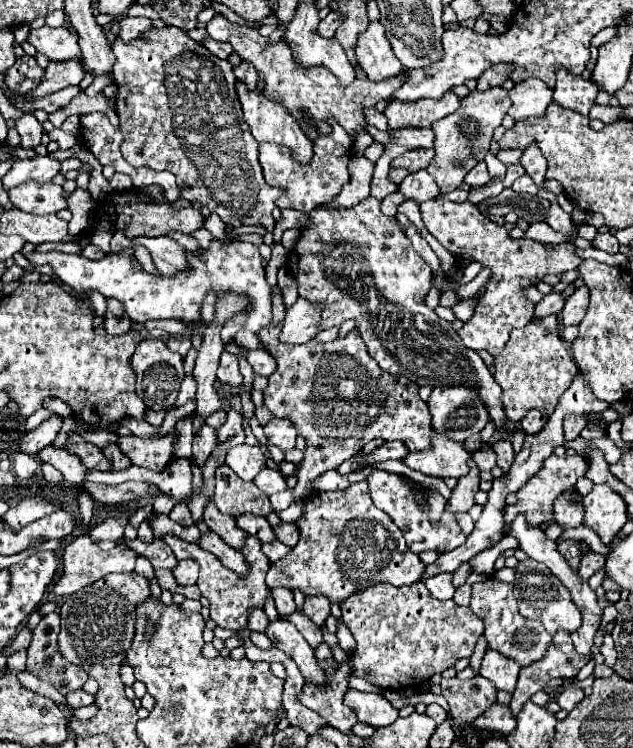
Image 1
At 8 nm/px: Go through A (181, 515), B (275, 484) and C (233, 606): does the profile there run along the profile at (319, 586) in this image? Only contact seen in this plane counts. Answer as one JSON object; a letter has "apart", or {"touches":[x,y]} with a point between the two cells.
{"A":"apart","B":"apart","C":{"touches":[265,577]}}

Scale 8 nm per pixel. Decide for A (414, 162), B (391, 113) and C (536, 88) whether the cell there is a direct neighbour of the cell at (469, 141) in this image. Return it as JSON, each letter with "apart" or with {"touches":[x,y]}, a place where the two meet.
{"A":{"touches":[432,158]},"B":{"touches":[448,115]},"C":{"touches":[510,100]}}

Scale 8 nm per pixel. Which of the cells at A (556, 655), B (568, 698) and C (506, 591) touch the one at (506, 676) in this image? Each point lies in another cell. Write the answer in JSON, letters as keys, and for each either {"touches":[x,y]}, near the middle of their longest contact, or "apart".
{"A":{"touches":[516,680]},"B":"apart","C":{"touches":[505,656]}}

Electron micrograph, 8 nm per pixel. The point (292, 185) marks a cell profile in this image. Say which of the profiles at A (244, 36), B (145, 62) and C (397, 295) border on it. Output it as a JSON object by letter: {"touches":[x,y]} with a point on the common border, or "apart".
{"A":{"touches":[329,128]},"B":{"touches":[264,177]},"C":{"touches":[314,208]}}

